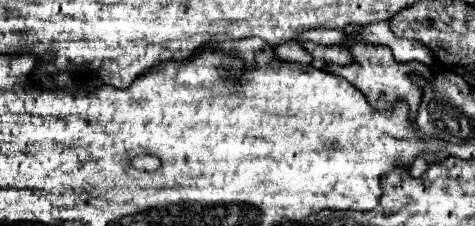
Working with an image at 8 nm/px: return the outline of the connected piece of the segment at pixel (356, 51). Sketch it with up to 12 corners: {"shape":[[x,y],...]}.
{"shape":[[346,45],[350,65],[326,65],[364,93],[374,109],[404,99],[416,119],[432,81],[422,63],[398,63],[390,47]]}

